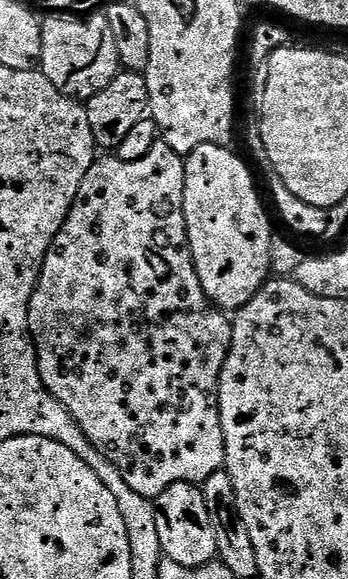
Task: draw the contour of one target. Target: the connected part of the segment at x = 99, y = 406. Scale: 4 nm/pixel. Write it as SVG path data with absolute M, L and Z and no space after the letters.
M157 140L156 145L150 147L148 154L142 159L134 159L134 163L120 161L115 155L104 155L97 159L90 167L90 171L86 171L86 179L82 179L82 187L78 187L78 195L74 199L72 210L68 213L67 219L64 220L64 226L60 228L58 235L52 238L52 245L48 249L44 265L40 268L40 282L36 284L36 290L30 299L30 307L28 308L28 330L31 331L32 342L36 345L36 362L42 383L50 391L50 395L54 395L54 399L58 399L58 403L62 403L62 407L66 407L66 411L70 411L70 415L76 420L78 427L82 427L86 439L90 439L97 451L122 473L122 479L126 479L126 483L130 483L130 488L138 495L149 499L155 499L158 495L162 495L162 491L166 491L166 487L170 487L174 483L199 486L206 479L210 479L210 475L219 473L225 468L224 432L220 418L220 376L224 370L228 352L232 350L232 321L229 318L224 318L227 316L209 301L206 291L202 291L202 283L198 279L198 271L194 267L194 259L186 235L186 219L184 218L184 163L185 158L181 154L175 153L162 140Z

